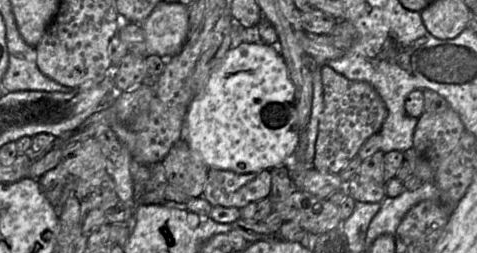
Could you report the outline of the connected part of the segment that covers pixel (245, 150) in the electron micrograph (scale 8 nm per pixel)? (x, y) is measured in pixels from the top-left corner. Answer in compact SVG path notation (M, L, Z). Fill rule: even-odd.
M242 42L237 47L230 48L222 62L210 74L202 95L193 98L188 106L185 116L185 127L182 126L182 139L185 139L192 151L197 153L209 169L215 168L228 170L238 174L256 173L262 170L271 170L274 167L284 165L298 148L300 143L300 133L296 129L295 110L295 88L288 76L288 69L283 57L276 46L268 44Z

